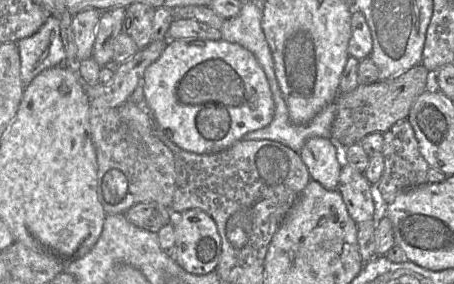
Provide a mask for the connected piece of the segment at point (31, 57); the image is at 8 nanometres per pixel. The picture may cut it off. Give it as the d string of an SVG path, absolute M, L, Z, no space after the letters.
M49 16L33 35L17 43L20 55L20 73L26 87L42 71L66 62L66 53L60 34L60 22Z

